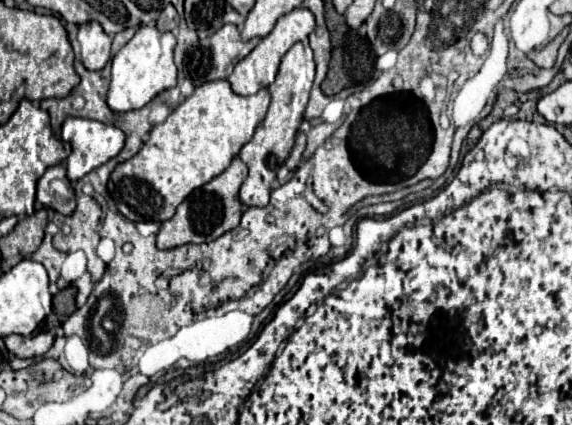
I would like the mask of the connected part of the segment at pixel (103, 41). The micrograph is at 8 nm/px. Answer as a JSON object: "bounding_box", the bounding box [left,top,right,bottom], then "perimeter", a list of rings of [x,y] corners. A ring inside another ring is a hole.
{"bounding_box":[77,22,111,70],"perimeter":[[[99,22],[79,26],[77,34],[81,62],[87,70],[101,70],[111,58],[111,36],[103,32]]]}

